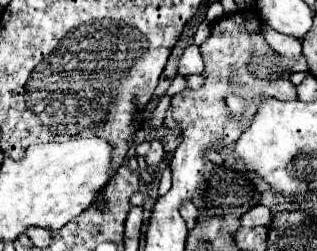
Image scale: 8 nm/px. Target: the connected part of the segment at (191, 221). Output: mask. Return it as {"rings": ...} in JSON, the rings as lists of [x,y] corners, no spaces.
{"rings":[[[189,201],[189,203],[183,203],[181,205],[181,217],[185,219],[185,223],[187,223],[187,227],[191,229],[195,223],[197,223],[197,207]]]}

